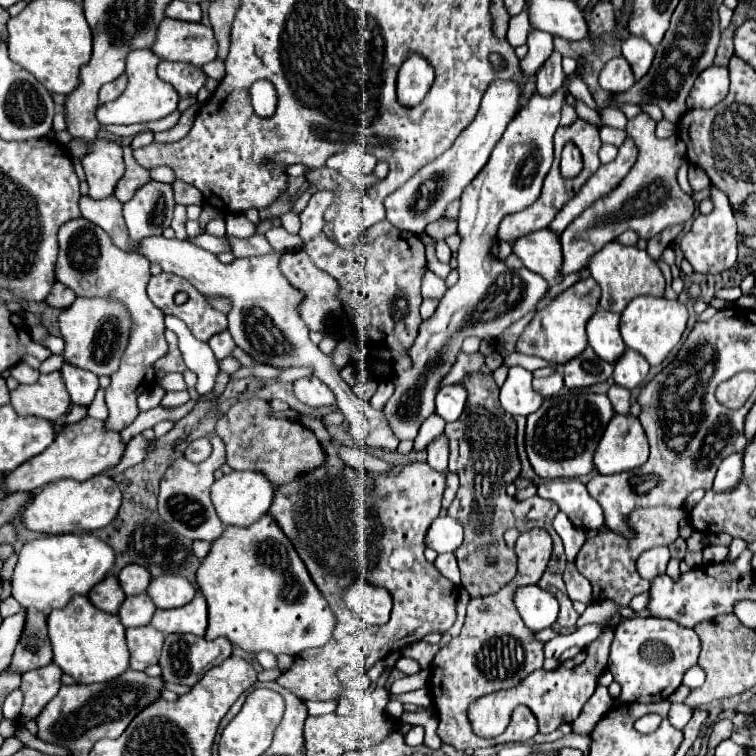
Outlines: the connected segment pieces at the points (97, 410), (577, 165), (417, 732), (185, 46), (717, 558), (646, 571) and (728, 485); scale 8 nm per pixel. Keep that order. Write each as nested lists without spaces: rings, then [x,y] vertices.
[[[103,390],[97,392],[93,404],[89,406],[89,414],[91,414],[93,418],[97,418],[97,420],[103,420],[103,422],[107,420],[107,406],[105,406],[105,392],[103,392]]]
[[[567,142],[565,148],[563,148],[563,154],[561,154],[561,172],[563,172],[563,176],[577,176],[581,172],[581,166],[583,166],[583,162],[577,160],[575,144]]]
[[[413,726],[413,728],[405,734],[405,742],[407,742],[409,746],[423,746],[423,736],[425,736],[423,726]]]
[[[165,18],[157,28],[151,50],[161,60],[203,66],[217,58],[217,40],[213,30],[201,22]]]
[[[707,546],[703,548],[703,564],[715,564],[715,562],[725,562],[729,556],[727,546]]]
[[[665,546],[649,548],[647,552],[641,552],[639,562],[637,562],[637,572],[645,580],[653,580],[655,576],[665,572],[667,562],[669,562],[669,548],[665,548]]]
[[[741,454],[727,456],[721,462],[719,470],[717,470],[713,490],[715,492],[729,492],[729,490],[733,490],[739,484],[739,480],[741,480],[741,466],[743,466],[743,456]]]

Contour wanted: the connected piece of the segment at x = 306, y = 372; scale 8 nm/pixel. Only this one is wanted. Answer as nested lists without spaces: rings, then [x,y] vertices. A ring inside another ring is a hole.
[[[289,368],[289,370],[283,370],[279,380],[285,380],[285,382],[295,382],[297,378],[305,378],[305,376],[311,376],[311,368]]]

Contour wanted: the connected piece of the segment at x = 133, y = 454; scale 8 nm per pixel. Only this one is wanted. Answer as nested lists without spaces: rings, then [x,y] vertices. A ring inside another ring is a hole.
[[[143,434],[133,436],[133,438],[129,440],[129,444],[127,444],[127,450],[125,450],[125,454],[123,454],[121,462],[119,462],[115,468],[111,468],[111,470],[109,470],[109,474],[111,474],[111,476],[115,476],[115,474],[119,474],[119,472],[127,470],[129,466],[139,464],[139,462],[147,456],[147,446],[149,446],[149,440],[147,440]]]

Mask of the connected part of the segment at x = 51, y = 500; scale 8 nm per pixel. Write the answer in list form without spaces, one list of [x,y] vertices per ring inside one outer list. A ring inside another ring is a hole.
[[[97,474],[85,482],[73,478],[61,478],[49,482],[41,492],[37,492],[31,502],[21,510],[21,524],[27,530],[41,534],[81,534],[97,528],[105,528],[117,514],[121,506],[121,490],[113,478]]]

